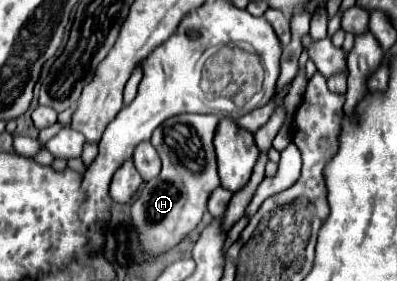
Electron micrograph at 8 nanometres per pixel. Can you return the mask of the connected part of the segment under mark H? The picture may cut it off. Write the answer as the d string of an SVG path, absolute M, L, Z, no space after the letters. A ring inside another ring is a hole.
M179 114L175 118L169 118L153 132L151 144L157 150L159 158L163 160L163 170L155 180L149 180L145 184L141 196L131 206L131 216L141 236L143 250L147 254L155 256L167 252L169 248L179 244L181 238L187 236L201 222L201 216L207 208L207 198L219 186L215 150L213 150L213 134L217 122L219 118L215 118L215 114L213 116ZM195 144L205 144L205 154ZM185 148L189 148L195 154L195 158L203 158L203 168L199 172L191 172L183 164L183 158L187 156Z

